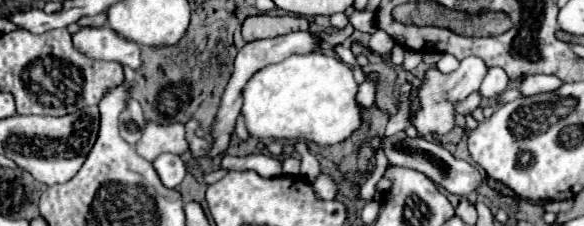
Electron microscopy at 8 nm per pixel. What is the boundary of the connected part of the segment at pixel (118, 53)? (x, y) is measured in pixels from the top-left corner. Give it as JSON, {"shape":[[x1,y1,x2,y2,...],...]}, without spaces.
{"shape":[[109,26,81,28,71,34,73,48,87,54,93,60,115,60,133,70,139,68,139,46,115,36]]}

